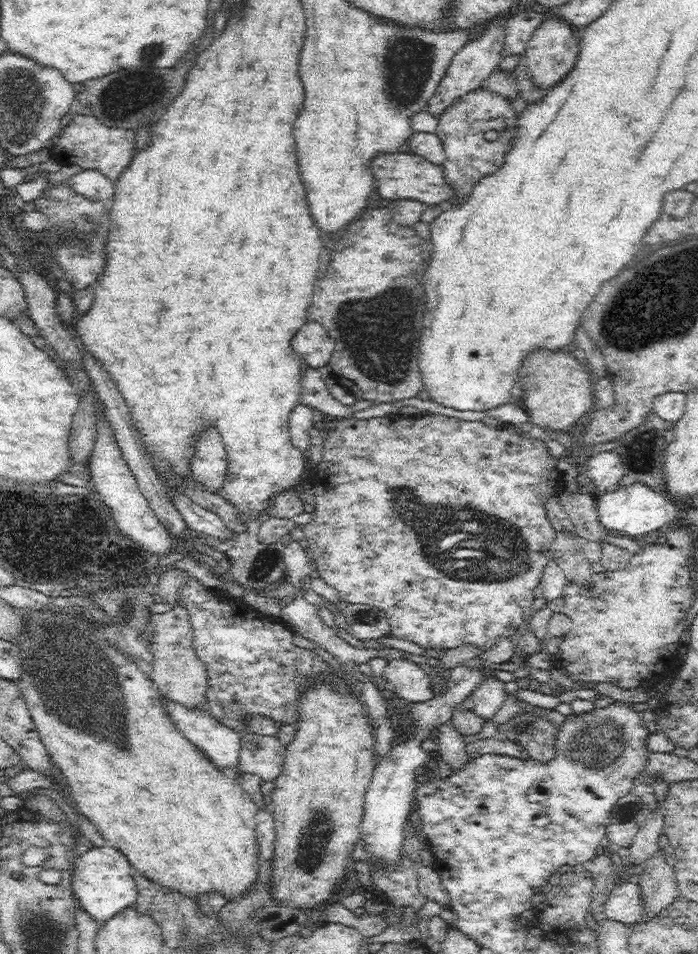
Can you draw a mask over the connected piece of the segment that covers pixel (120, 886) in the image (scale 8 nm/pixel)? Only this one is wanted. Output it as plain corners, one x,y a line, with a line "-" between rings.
109,843
102,846
93,845
94,848
80,853
76,858
72,884
73,892
80,899
81,905
102,923
121,912
126,906
135,904
137,883
132,873
132,864
124,853

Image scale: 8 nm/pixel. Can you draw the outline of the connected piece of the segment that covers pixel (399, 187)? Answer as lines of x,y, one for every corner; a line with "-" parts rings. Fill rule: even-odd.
398,152
398,154
380,154
374,158
372,170
378,178
380,194
386,199
412,199
419,200
427,205
445,205
455,198
454,188
446,182
444,170
440,164
432,164
420,155
412,152
-
446,200
446,202
442,202

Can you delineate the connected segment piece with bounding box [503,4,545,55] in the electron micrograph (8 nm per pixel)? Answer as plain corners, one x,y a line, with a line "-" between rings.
538,4
536,10
531,7
511,15
507,20
508,30
503,54
524,53
532,32
543,22
544,17

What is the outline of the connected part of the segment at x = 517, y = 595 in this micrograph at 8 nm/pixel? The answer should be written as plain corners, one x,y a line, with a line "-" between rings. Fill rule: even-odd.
394,413
394,416
385,415
363,420
348,417
347,419
338,420
335,424
335,428
326,432
325,436
326,442
323,444
322,464
318,464
318,470
314,472
314,474
316,474
316,476
314,476
314,486
316,489
314,492
314,512
311,513
312,518
310,518
310,522
300,525
301,529
304,531
305,538
308,538
309,554
314,558
314,569
319,578
322,578
328,586
336,588
339,592
339,597
346,603
372,605
381,608
387,614
388,620
391,622
389,636
402,638
402,640
408,640
408,642
415,642
422,647
438,648
443,646
444,648
452,648
454,646
466,646
466,644
470,644
470,646
476,646
476,648
488,652
493,651
500,638
515,639
518,635
518,628
520,628
520,625
528,625
533,616
533,611
530,606
532,602
534,602
535,597
532,590
539,586
543,570
548,564
548,561
553,558
551,548
558,535
553,524
549,521
547,502
552,497
559,496
564,490
565,482
563,481
564,475
562,470
558,468
558,457
555,457
549,449
551,444
540,439
536,440
536,438
532,438
532,436
526,436
524,432
516,432
514,426
499,423
495,426
488,425
488,421
486,420
468,421
438,413
430,413
428,415
418,416
418,418
404,418
403,416
398,416
398,413
-
428,526
432,526
432,552
422,552
422,544
420,544
418,536
420,536
420,534
426,534
426,532
428,532

